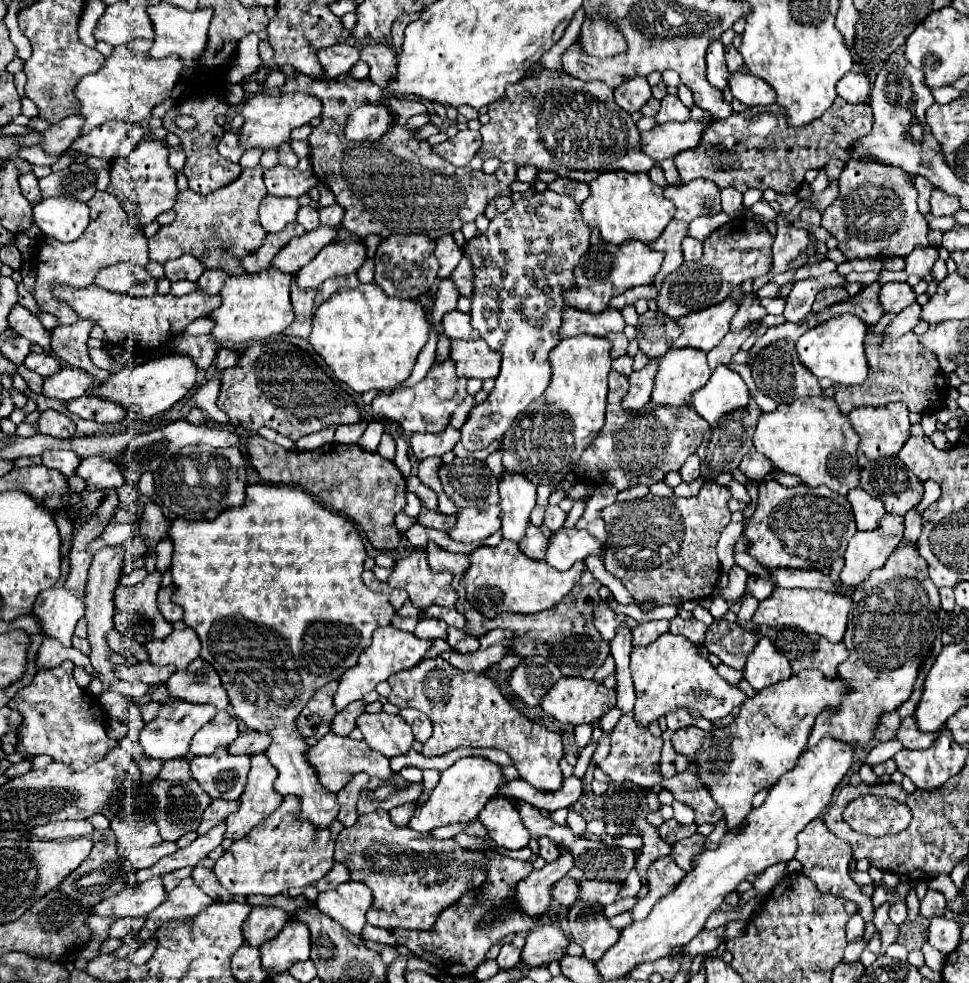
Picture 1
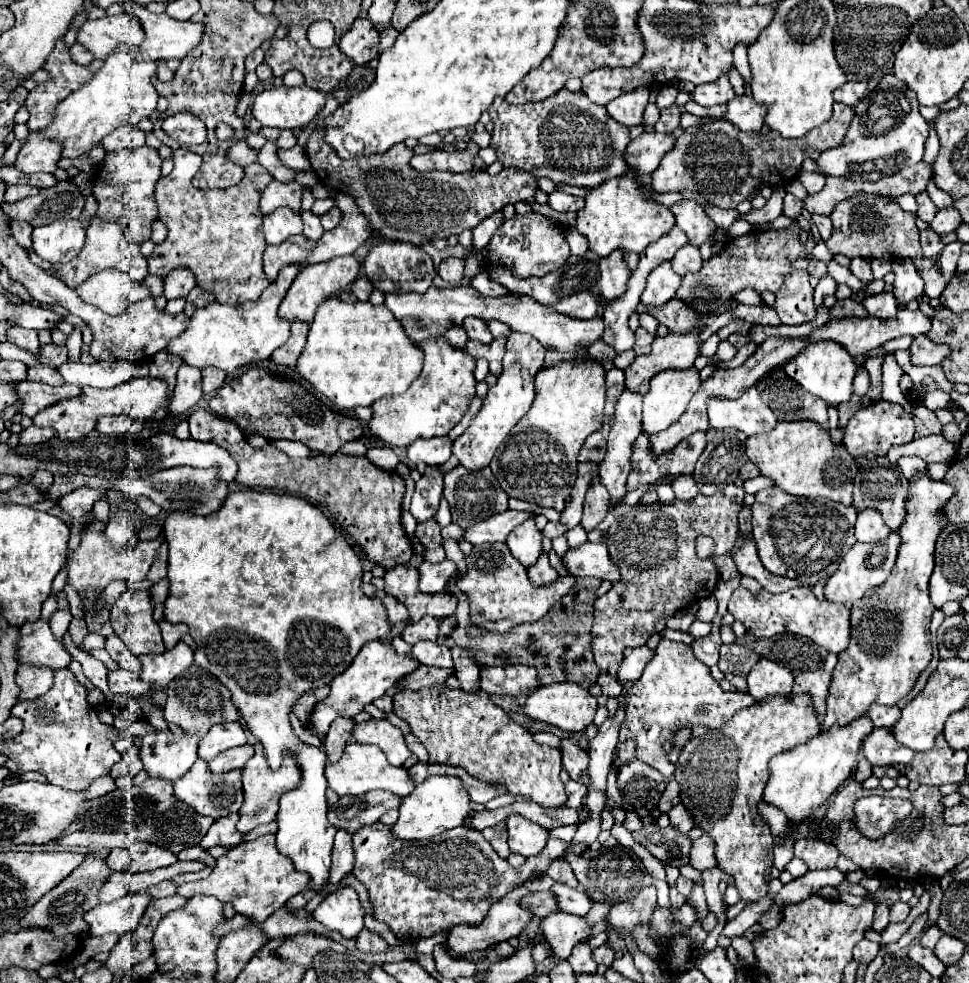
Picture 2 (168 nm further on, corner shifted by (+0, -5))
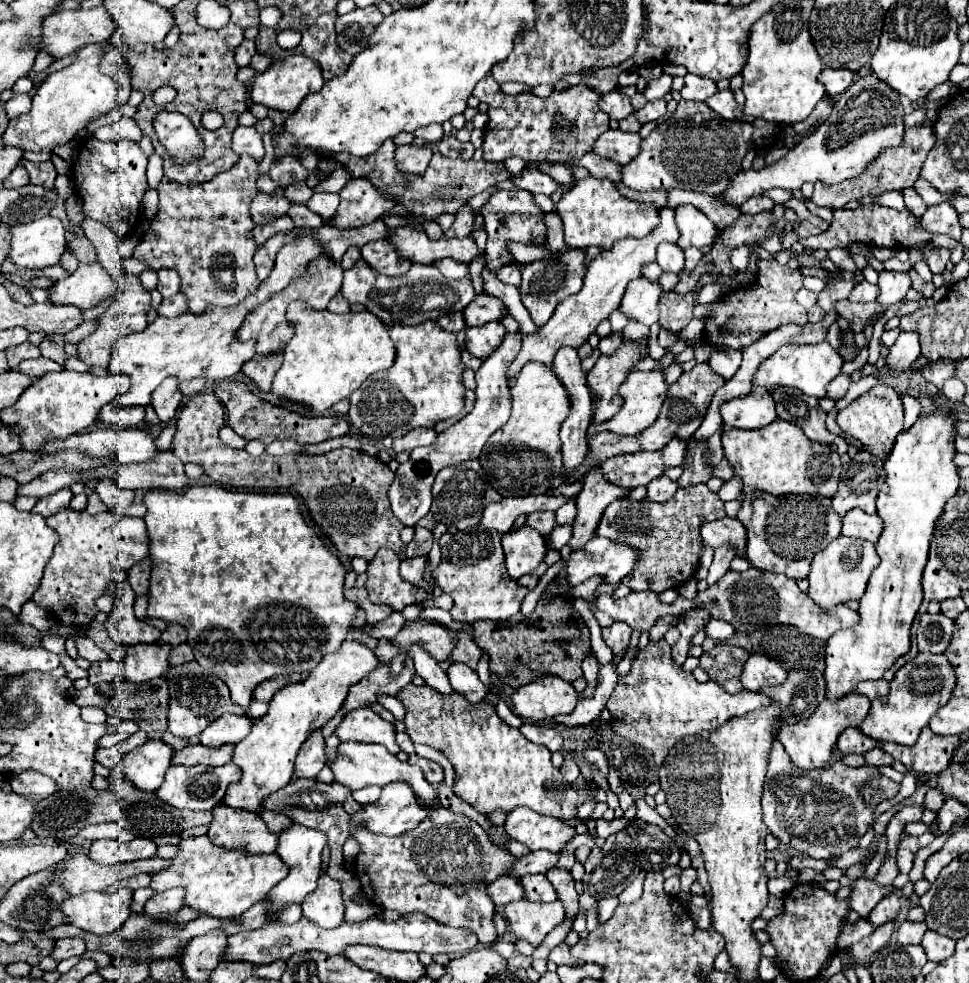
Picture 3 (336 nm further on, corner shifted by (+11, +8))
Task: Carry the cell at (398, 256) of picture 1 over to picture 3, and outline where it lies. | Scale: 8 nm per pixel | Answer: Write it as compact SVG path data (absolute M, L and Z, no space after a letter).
M386 239L366 243L362 247L362 259L374 271L378 271L382 275L390 275L390 277L400 277L400 275L408 273L408 269L412 267L412 261L402 257L396 251L396 247L392 243L388 243Z

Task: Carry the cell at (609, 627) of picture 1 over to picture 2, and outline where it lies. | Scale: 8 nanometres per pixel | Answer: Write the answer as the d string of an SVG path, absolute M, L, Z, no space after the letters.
M735 484L725 486L725 494L713 496L697 494L691 502L651 504L651 506L629 506L619 504L609 510L605 520L589 532L591 542L603 542L609 548L611 560L621 570L621 582L599 600L595 600L595 622L593 622L593 654L601 670L597 682L603 694L597 698L599 708L605 708L609 696L619 696L621 688L617 682L617 670L623 662L623 650L645 646L659 618L671 616L673 612L711 596L719 574L713 560L699 560L695 554L695 538L709 534L717 550L715 554L727 554L739 534L737 514L743 504L743 488Z

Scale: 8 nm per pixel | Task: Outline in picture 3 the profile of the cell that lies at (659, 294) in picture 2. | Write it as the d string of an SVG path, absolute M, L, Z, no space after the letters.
M638 277L628 283L626 293L622 297L620 311L628 319L636 319L644 325L652 325L658 321L658 299L662 295L662 285L658 281L650 281L646 277Z

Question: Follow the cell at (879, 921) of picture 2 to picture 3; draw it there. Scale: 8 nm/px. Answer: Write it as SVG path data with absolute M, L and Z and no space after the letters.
M858 879L852 883L852 909L858 911L862 917L868 917L870 911L876 907L876 903L886 897L892 891L892 887L882 887L868 879Z

